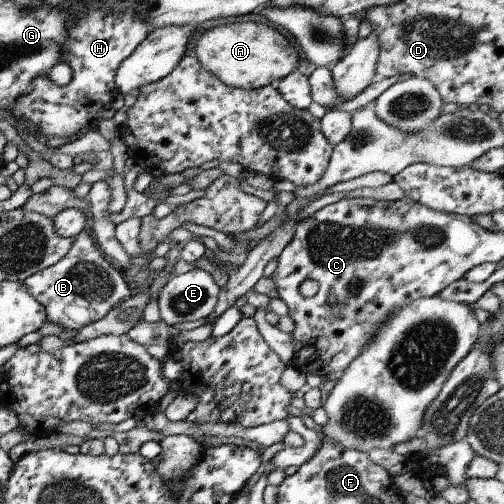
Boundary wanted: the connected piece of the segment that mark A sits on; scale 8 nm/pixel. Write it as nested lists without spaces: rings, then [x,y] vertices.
[[[227,22],[203,32],[195,44],[196,59],[200,65],[212,72],[224,85],[240,89],[258,89],[281,80],[297,68],[297,50],[291,48],[285,37],[275,28],[261,22]]]

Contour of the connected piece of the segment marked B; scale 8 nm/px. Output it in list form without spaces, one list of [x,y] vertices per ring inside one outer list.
[[[80,232],[67,254],[54,265],[24,278],[21,284],[44,310],[44,320],[61,326],[62,330],[78,330],[83,325],[103,318],[114,304],[129,297],[128,277],[113,269],[89,234]]]

